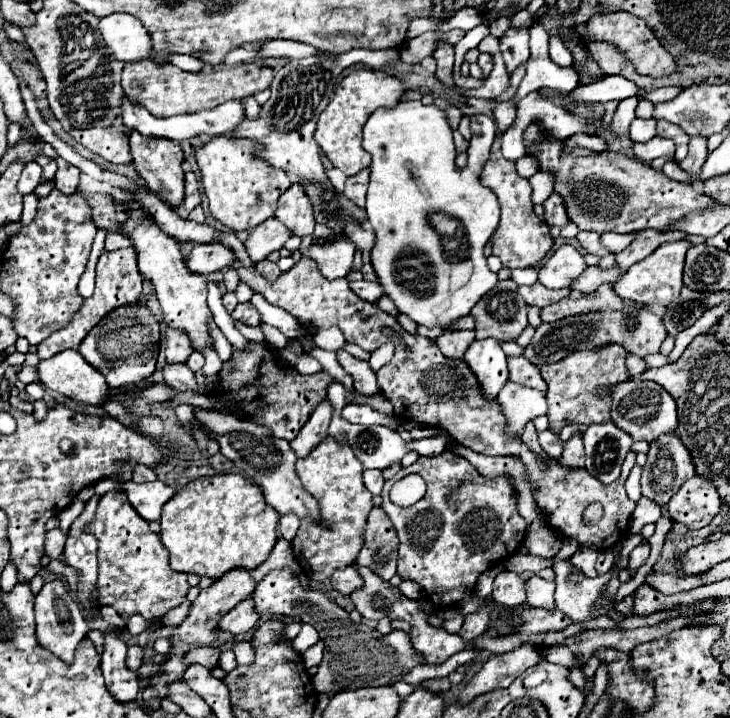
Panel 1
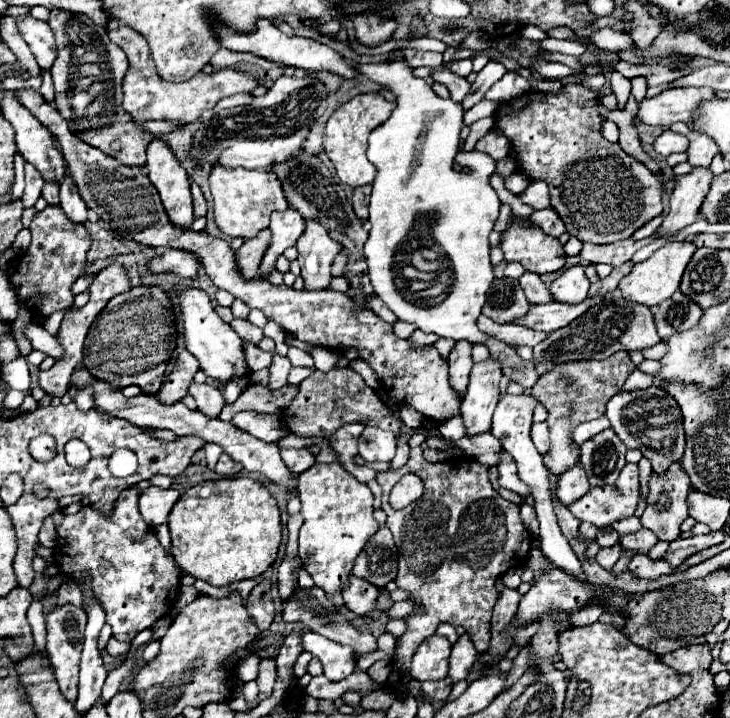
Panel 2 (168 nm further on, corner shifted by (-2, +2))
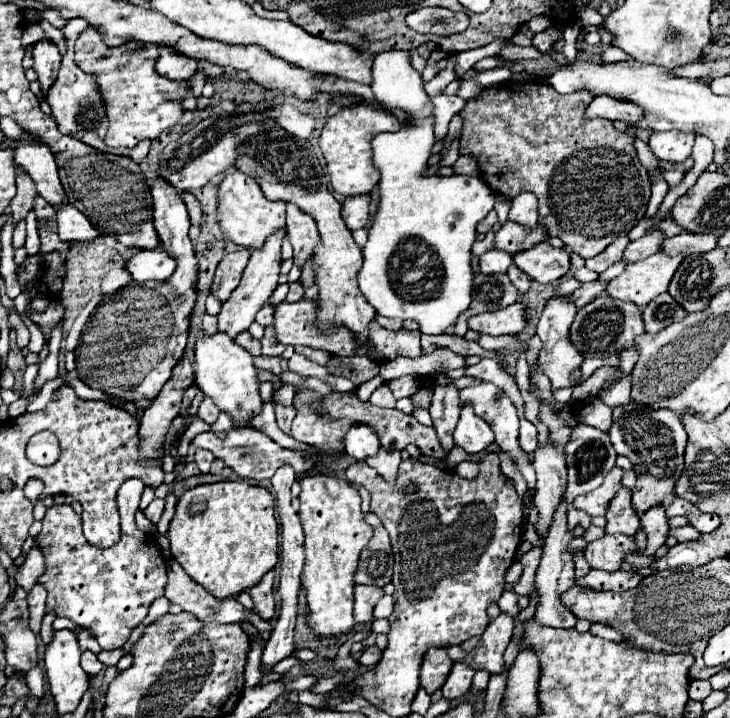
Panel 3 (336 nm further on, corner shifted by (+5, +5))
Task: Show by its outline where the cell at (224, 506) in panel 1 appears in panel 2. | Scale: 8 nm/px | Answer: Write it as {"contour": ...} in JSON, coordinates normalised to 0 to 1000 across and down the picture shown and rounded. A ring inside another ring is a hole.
{"contour":[[[303,666],[275,671],[240,699],[232,716],[234,772],[242,788],[292,816],[311,816],[360,799],[379,777],[385,721],[368,682],[344,666]]]}

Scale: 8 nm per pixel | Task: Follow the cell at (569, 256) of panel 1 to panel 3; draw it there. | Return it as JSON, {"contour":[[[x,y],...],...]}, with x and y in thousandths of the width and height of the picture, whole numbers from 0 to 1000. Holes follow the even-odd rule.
{"contour":[[[759,414],[759,416],[751,416],[745,433],[740,436],[737,453],[734,453],[734,467],[745,478],[740,497],[737,497],[737,508],[740,508],[742,519],[753,528],[756,545],[792,536],[792,531],[784,528],[784,517],[795,514],[800,497],[792,492],[792,486],[781,475],[781,453],[786,447],[786,439],[789,439],[789,428],[778,419],[778,414]]]}

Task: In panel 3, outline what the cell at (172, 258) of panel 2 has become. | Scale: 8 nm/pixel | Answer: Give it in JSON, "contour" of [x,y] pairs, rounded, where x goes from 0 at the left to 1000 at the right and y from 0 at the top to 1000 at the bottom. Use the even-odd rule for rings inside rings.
{"contour":[[[225,347],[192,350],[173,366],[173,377],[186,394],[197,394],[205,389],[225,391],[238,380],[238,375],[241,364]]]}

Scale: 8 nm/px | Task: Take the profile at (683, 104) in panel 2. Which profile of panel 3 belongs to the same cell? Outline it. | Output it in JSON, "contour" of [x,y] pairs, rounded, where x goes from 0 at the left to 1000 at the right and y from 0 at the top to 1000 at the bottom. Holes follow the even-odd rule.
{"contour":[[[833,132],[825,135],[814,135],[800,157],[803,166],[836,166],[836,169],[860,169],[860,171],[871,171],[874,166],[879,166],[879,152],[868,143],[860,141],[849,141],[849,138],[838,138]]]}

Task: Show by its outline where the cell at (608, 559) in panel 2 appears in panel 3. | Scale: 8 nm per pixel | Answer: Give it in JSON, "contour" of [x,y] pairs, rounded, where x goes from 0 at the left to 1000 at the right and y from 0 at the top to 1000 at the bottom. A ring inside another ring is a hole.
{"contour":[[[827,745],[825,751],[805,759],[800,776],[805,779],[811,792],[827,792],[827,795],[844,795],[849,792],[852,781],[863,770],[874,770],[871,753],[866,748],[855,745]]]}

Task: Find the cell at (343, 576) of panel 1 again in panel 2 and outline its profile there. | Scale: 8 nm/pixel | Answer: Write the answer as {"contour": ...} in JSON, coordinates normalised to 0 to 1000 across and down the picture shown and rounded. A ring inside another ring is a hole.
{"contour":[[[478,802],[478,816],[467,825],[473,844],[484,850],[492,858],[508,855],[511,841],[519,830],[519,822],[511,813],[503,813],[503,808],[492,808],[489,802]]]}

